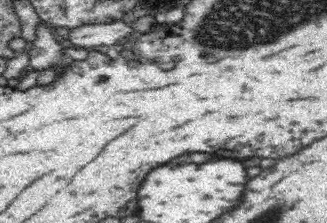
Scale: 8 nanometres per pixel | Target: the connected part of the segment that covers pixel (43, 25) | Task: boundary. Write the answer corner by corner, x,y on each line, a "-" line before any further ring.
41,20
35,26
35,39
31,42
29,69
41,72
52,64
58,64
61,67
59,70
64,70
70,64
70,59
62,54
60,48
48,23

